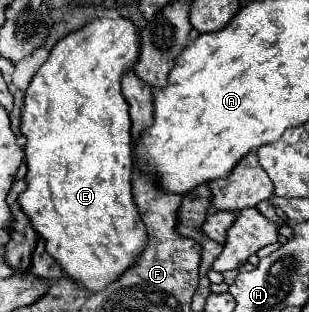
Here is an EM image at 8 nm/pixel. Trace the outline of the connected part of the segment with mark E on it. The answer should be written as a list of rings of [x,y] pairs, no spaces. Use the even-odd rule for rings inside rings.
[[[97,17],[91,23],[83,25],[81,29],[69,33],[67,37],[63,37],[53,49],[49,59],[41,65],[41,69],[37,71],[37,75],[33,77],[31,85],[25,91],[25,107],[21,111],[21,131],[27,137],[25,143],[25,161],[27,161],[27,189],[19,195],[19,205],[25,211],[25,215],[31,219],[35,231],[45,239],[45,247],[47,253],[51,257],[55,257],[55,261],[63,267],[63,271],[73,277],[75,281],[79,281],[81,285],[85,285],[91,291],[103,291],[115,277],[119,277],[125,269],[129,269],[135,263],[137,253],[143,251],[143,247],[147,245],[147,233],[145,233],[145,225],[141,221],[137,203],[133,199],[133,187],[131,187],[131,171],[133,171],[133,141],[131,141],[131,119],[129,119],[129,105],[121,93],[121,79],[127,71],[131,71],[135,67],[135,63],[139,61],[139,27],[127,19],[127,17],[117,17],[117,19],[109,19],[109,17]],[[93,41],[101,41],[103,43],[103,51],[99,51],[99,47],[91,47],[95,45]]]

